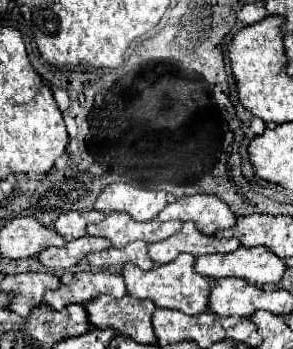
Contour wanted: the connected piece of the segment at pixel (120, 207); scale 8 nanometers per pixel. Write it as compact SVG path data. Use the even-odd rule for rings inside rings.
M113 183L99 193L93 209L103 213L119 211L131 215L135 221L151 221L165 205L167 205L165 191L149 191L133 187L129 183Z

